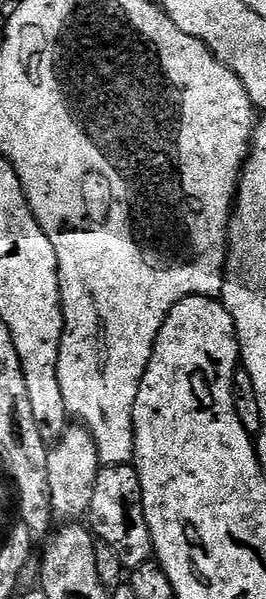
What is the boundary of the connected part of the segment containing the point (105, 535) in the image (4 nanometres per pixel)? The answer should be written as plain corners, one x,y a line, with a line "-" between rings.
131,463
100,466
93,485
90,519
89,527
96,540
114,547
123,556
124,568
133,569
152,558
155,546
145,521
141,481

